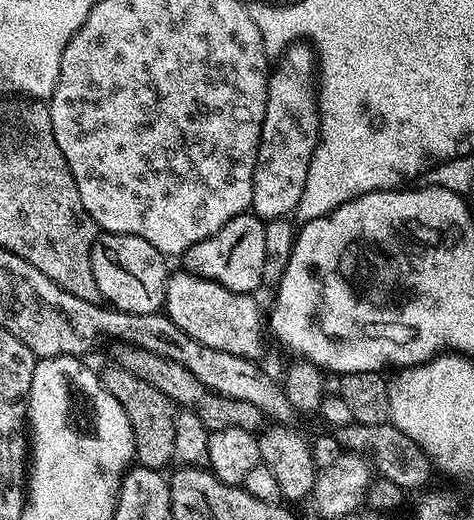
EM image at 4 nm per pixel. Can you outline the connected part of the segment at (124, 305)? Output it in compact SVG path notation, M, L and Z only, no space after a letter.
M122 233L97 234L92 243L92 272L99 298L107 306L131 315L155 315L164 306L169 260L150 241Z

